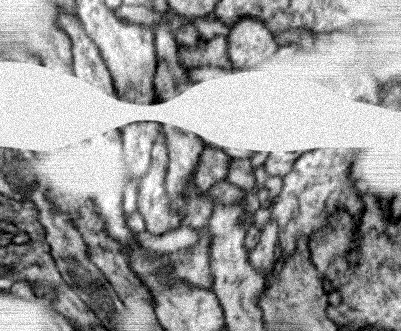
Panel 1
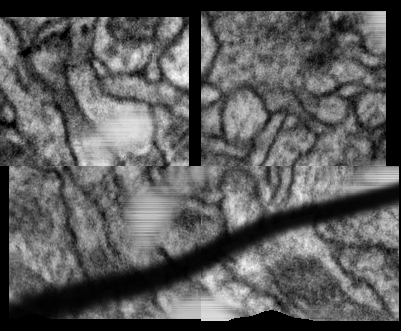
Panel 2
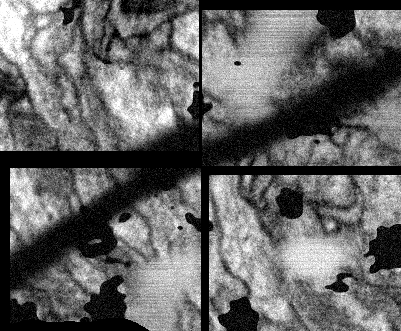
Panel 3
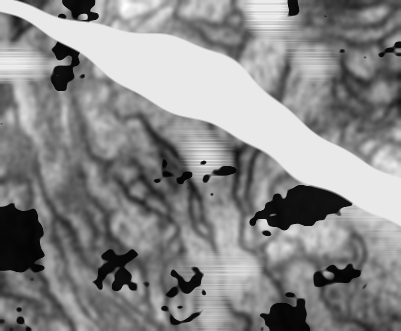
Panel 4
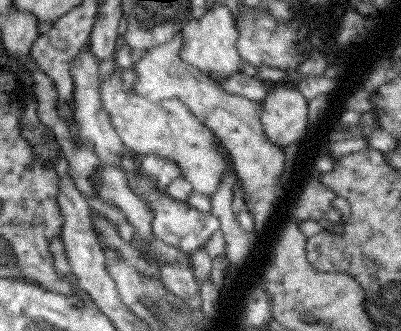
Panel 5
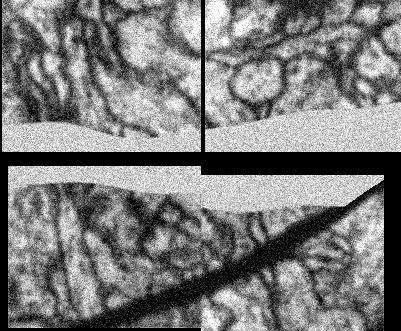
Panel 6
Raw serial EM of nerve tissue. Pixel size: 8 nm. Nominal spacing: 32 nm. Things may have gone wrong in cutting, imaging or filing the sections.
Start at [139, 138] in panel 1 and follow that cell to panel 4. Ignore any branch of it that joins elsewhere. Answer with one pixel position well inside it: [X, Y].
[124, 172]

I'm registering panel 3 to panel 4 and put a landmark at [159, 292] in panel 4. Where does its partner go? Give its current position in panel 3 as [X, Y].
[162, 237]

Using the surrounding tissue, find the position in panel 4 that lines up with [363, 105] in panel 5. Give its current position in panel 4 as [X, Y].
[395, 95]

